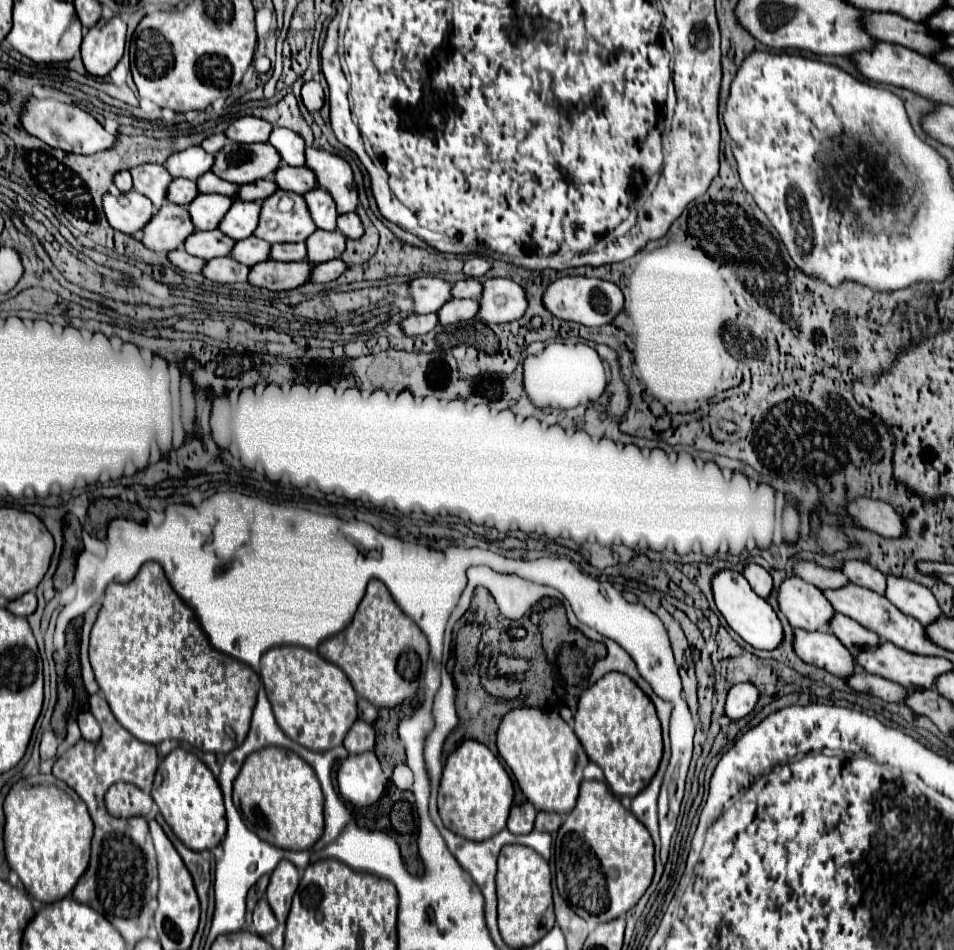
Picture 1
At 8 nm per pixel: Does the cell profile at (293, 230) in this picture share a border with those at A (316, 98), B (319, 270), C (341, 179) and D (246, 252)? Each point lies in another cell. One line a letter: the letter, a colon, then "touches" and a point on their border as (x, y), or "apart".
A: apart
B: apart
C: apart
D: touches (261, 239)

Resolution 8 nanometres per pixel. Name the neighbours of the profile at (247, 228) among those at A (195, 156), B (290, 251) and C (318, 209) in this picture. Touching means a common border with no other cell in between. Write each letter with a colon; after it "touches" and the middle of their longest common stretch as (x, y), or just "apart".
A: apart
B: apart
C: apart

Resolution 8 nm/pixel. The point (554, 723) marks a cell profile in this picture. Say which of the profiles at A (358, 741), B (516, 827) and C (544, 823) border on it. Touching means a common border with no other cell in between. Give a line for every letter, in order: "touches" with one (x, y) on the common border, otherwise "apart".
A: apart
B: touches (532, 804)
C: touches (550, 811)

